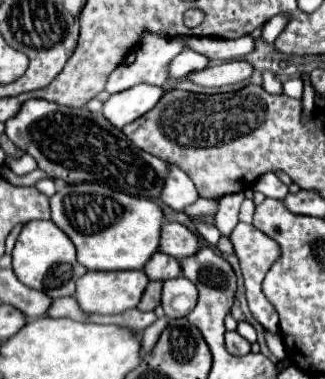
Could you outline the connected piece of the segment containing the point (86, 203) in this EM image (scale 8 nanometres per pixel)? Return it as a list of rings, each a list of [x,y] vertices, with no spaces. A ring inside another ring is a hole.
[[[83,182],[63,186],[49,202],[51,220],[71,238],[77,250],[77,262],[87,270],[141,270],[151,254],[157,252],[163,212],[151,200],[109,192],[103,184]]]

